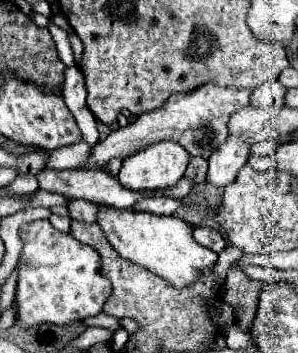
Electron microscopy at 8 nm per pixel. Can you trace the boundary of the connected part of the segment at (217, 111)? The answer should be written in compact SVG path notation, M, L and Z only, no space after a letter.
M203 84L191 92L175 94L161 108L137 116L135 122L111 132L105 140L97 142L91 148L89 160L83 168L85 170L105 168L111 158L125 160L135 152L163 140L179 142L191 156L201 156L207 160L211 152L215 152L227 138L229 116L239 108L245 108L249 104L249 96L251 96L249 88L245 90L245 88L229 88L229 86L217 86L217 84Z

